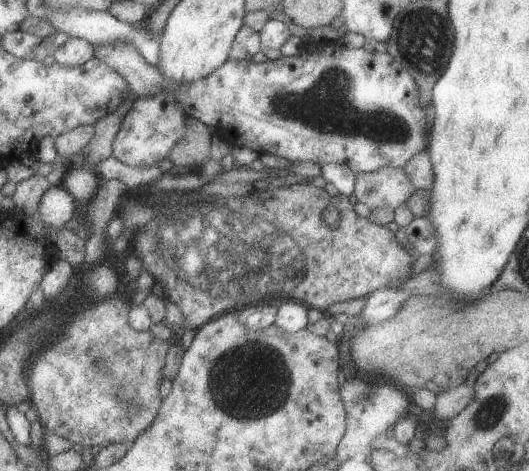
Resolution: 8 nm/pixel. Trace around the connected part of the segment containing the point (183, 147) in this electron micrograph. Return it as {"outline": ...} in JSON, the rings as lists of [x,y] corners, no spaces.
{"outline":[[[188,116],[188,133],[171,153],[169,160],[182,170],[197,168],[210,158],[211,134],[202,122]]]}

